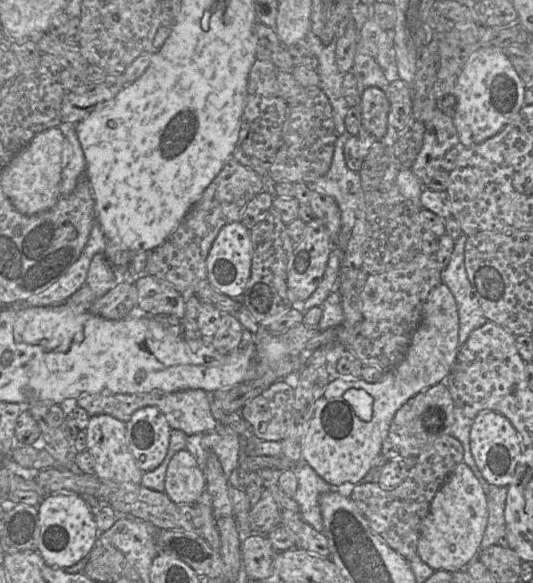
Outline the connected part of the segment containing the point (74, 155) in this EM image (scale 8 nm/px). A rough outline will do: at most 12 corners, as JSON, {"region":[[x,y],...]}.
{"region":[[61,123],[64,134],[61,197],[74,190],[86,170],[75,124]]}

